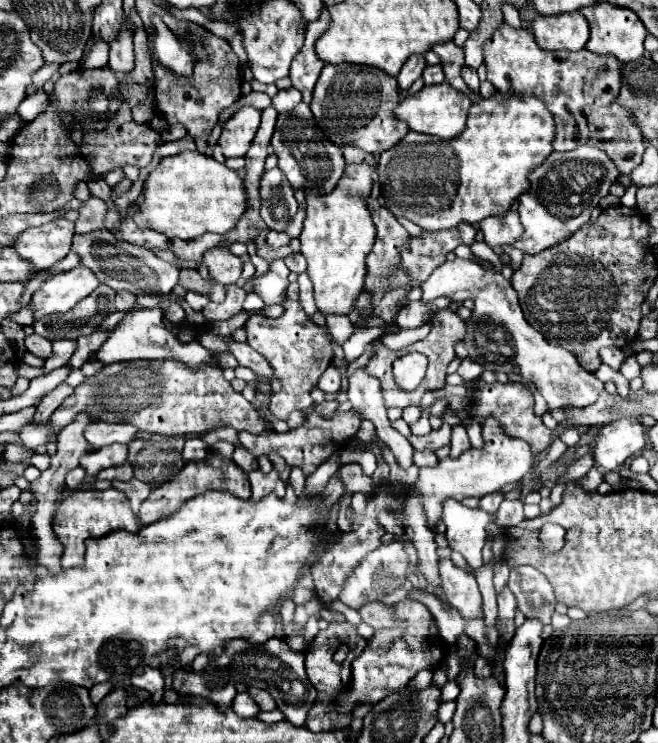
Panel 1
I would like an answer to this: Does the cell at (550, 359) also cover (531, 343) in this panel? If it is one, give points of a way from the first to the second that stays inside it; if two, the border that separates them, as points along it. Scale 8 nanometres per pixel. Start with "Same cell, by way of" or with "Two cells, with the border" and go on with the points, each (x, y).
Same cell, by way of (541, 351)

